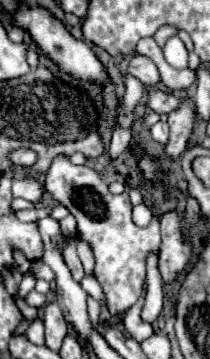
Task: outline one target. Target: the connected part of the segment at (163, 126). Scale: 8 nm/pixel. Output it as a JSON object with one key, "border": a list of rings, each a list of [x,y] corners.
{"border":[[[156,122],[156,124],[150,128],[150,132],[152,132],[152,138],[154,138],[156,142],[160,142],[160,144],[166,144],[166,142],[168,142],[170,130],[168,130],[168,124],[166,124],[166,122]]]}

